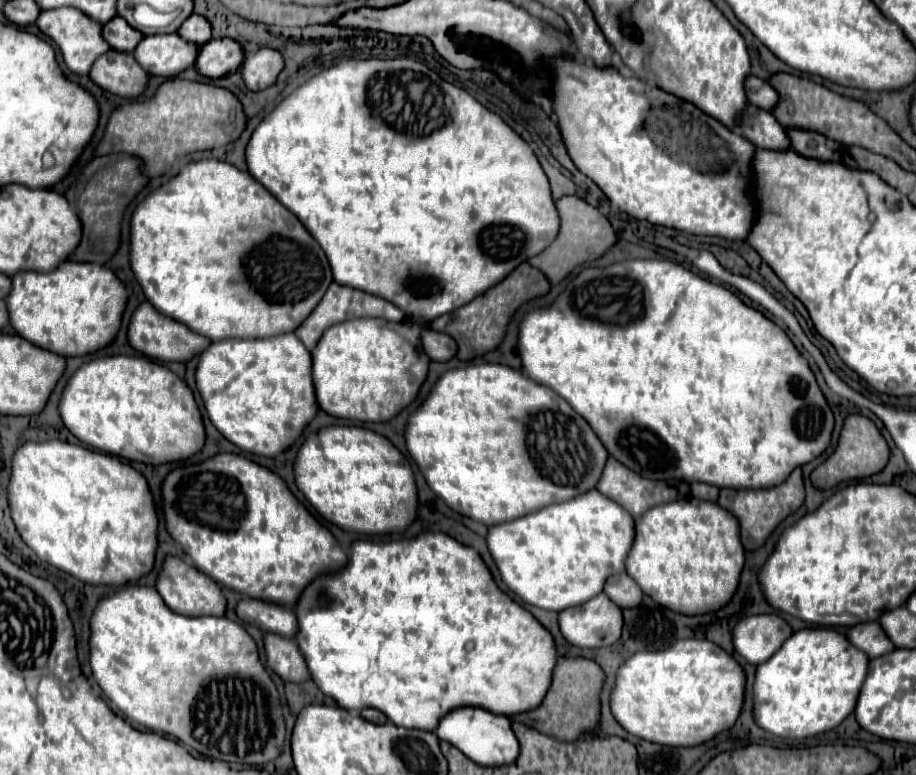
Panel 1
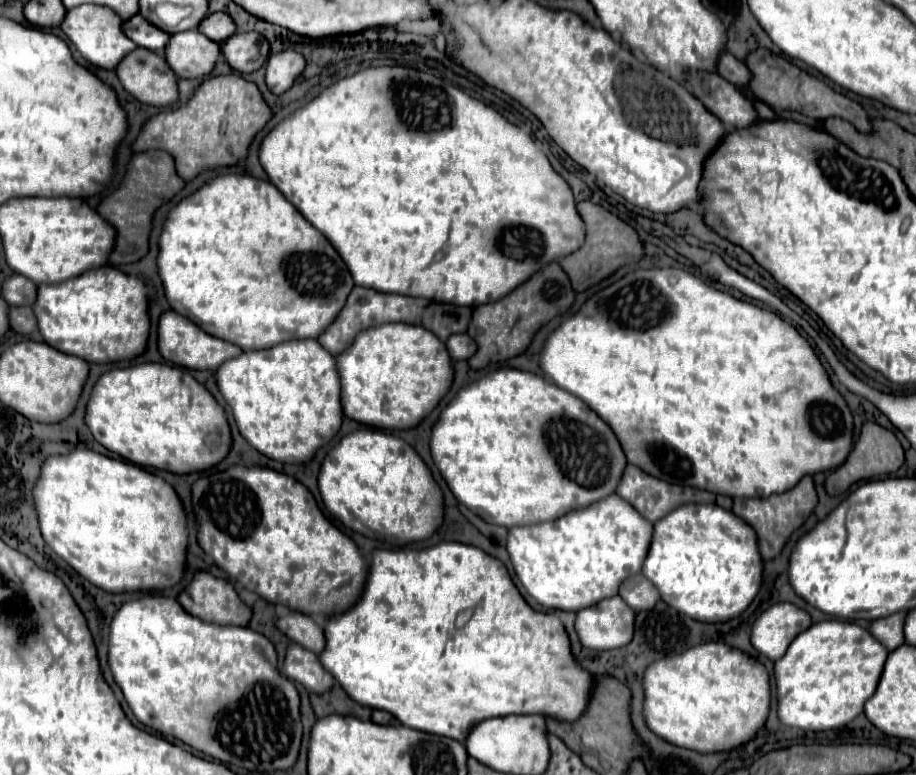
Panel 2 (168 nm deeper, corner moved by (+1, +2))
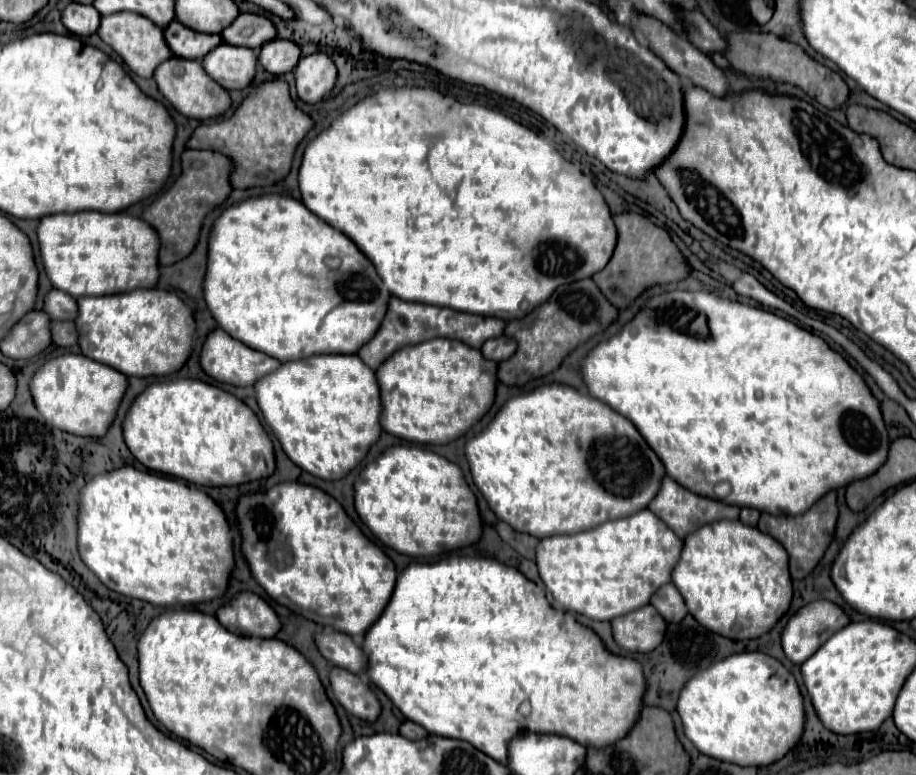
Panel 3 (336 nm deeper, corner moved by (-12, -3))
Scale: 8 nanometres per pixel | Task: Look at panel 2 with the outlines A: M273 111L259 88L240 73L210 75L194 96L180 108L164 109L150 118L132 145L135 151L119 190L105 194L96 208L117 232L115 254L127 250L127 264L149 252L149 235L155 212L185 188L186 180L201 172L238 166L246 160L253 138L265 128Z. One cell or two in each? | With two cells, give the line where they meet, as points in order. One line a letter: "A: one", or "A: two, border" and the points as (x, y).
A: two, border (135, 152), (151, 148), (164, 149), (173, 157), (178, 175), (185, 180)

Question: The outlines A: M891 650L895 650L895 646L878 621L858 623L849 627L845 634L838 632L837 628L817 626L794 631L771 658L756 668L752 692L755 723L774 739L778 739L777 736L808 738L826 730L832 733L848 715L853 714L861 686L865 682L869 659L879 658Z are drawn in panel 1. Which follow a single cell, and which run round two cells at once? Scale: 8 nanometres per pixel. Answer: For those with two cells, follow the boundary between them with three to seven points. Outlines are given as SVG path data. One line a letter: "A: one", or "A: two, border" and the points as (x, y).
A: two, border (845, 634), (846, 639), (868, 659)

